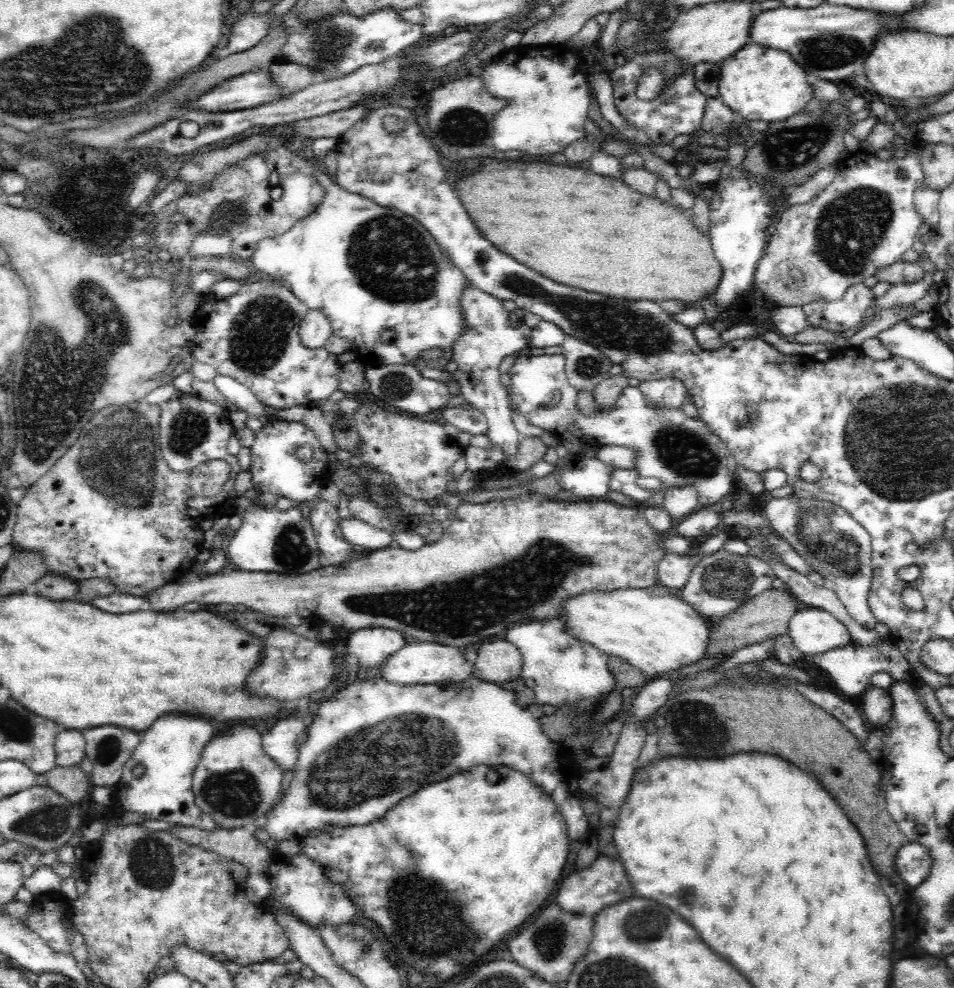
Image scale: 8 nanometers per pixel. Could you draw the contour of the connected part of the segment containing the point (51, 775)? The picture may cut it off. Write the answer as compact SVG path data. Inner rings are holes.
M54 765L50 772L45 773L45 776L48 787L77 805L92 789L90 779L79 765L69 767Z

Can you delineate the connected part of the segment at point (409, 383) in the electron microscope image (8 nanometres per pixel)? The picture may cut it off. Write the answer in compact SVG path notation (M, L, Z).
M389 365L367 368L365 378L370 381L369 392L379 401L384 402L388 410L404 412L404 414L428 414L434 410L446 407L450 402L450 392L442 381L425 378L416 367L412 365Z

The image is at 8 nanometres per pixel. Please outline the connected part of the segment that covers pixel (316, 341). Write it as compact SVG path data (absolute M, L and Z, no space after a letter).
M310 308L300 323L299 335L306 347L321 350L328 338L333 335L332 325L322 311Z

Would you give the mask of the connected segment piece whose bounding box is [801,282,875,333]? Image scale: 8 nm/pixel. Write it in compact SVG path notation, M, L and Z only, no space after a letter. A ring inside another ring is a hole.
M862 282L850 284L844 296L838 300L814 300L802 305L802 312L810 327L826 328L830 332L842 333L856 326L866 307L874 301L871 288Z

